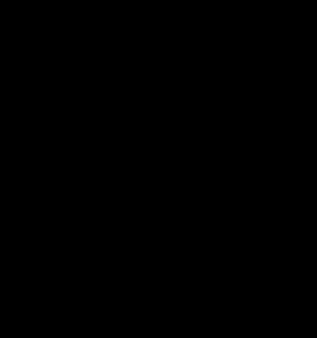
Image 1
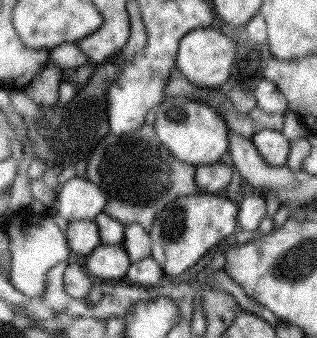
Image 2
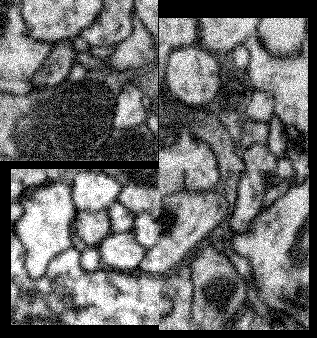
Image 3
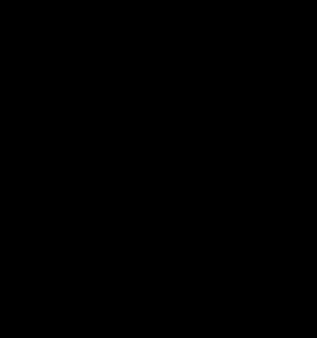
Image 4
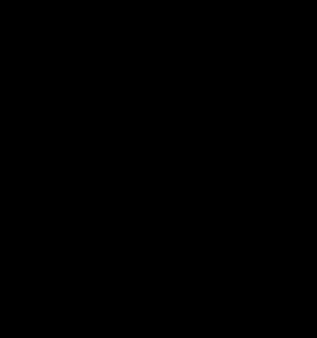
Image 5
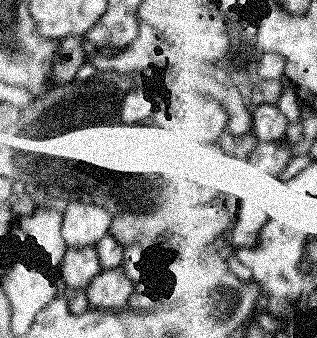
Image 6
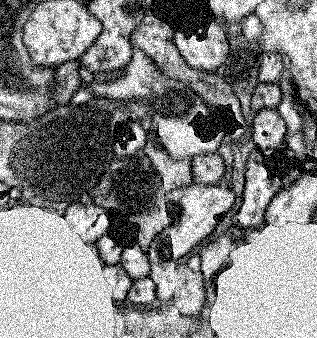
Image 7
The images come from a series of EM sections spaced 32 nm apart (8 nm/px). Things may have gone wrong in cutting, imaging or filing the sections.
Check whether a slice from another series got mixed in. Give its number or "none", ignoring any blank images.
none

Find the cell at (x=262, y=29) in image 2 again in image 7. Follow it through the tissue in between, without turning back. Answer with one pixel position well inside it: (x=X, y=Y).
(x=253, y=28)

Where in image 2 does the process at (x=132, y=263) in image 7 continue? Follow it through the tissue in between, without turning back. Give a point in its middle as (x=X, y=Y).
(x=137, y=242)

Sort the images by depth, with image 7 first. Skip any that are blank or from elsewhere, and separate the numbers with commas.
7, 6, 3, 2

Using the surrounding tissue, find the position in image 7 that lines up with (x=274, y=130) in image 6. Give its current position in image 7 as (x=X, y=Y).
(x=274, y=137)

